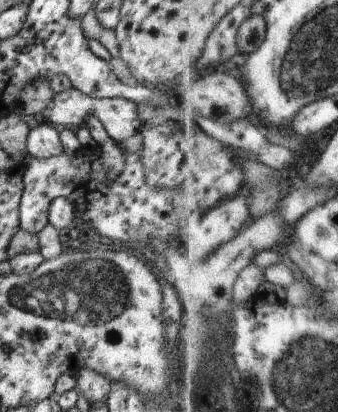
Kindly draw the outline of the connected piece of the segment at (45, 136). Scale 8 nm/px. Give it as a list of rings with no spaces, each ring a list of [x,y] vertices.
[[[35,121],[27,134],[26,147],[30,156],[38,159],[63,153],[59,129],[49,122]]]

